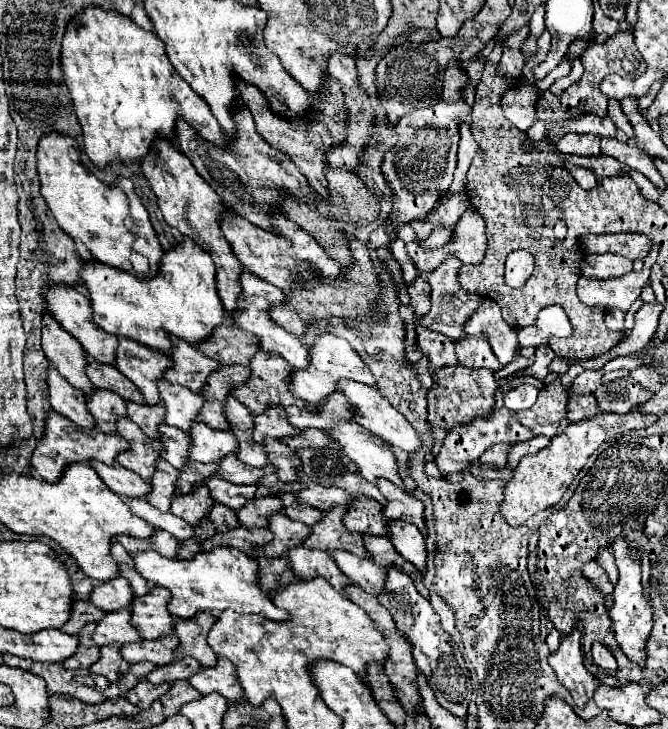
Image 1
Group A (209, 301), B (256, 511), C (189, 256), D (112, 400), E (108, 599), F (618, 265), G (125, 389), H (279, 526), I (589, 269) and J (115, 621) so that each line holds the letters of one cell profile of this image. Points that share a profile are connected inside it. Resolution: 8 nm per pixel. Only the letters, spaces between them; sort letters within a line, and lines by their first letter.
A C
B
D
E
F I
G
H
J

